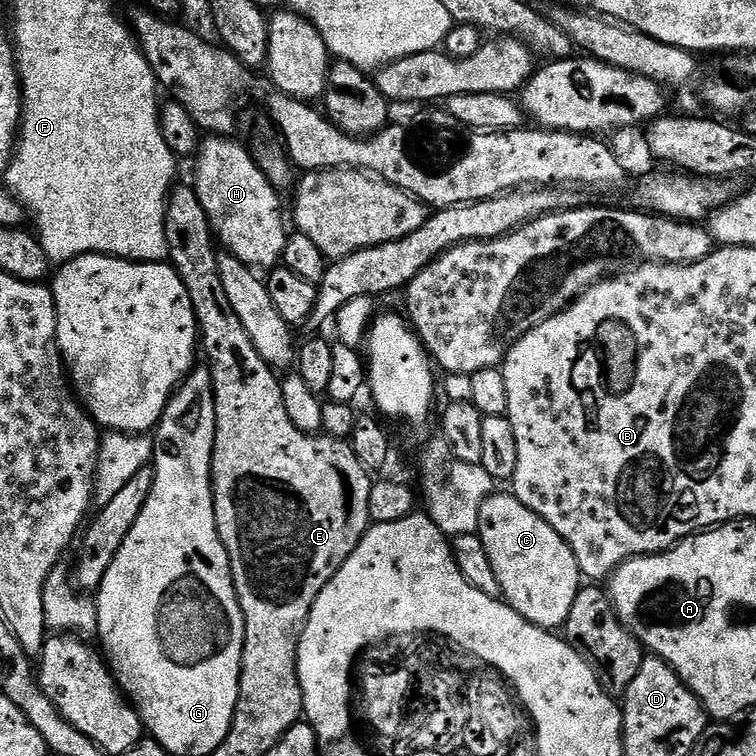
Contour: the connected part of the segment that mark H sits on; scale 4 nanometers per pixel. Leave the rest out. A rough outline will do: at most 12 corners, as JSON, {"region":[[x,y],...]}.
{"region":[[236,138],[196,149],[219,247],[253,269],[284,255],[281,193]]}

